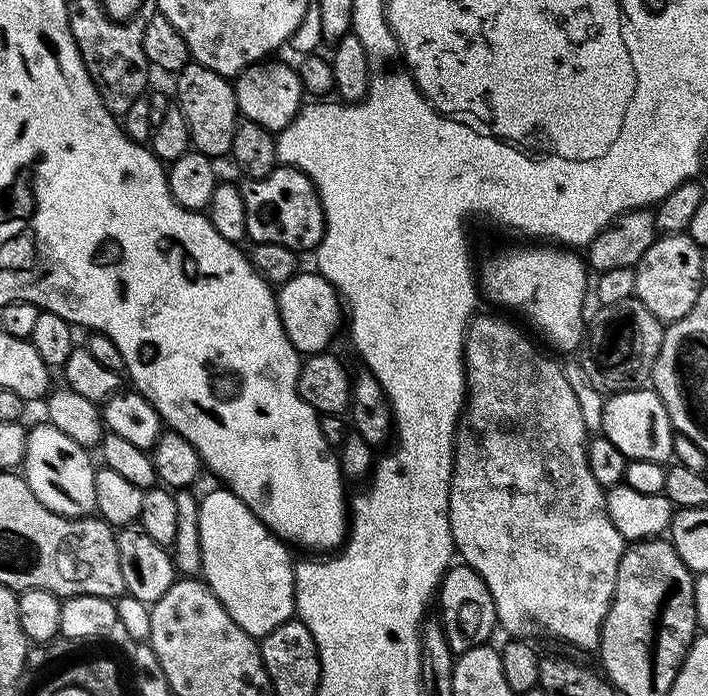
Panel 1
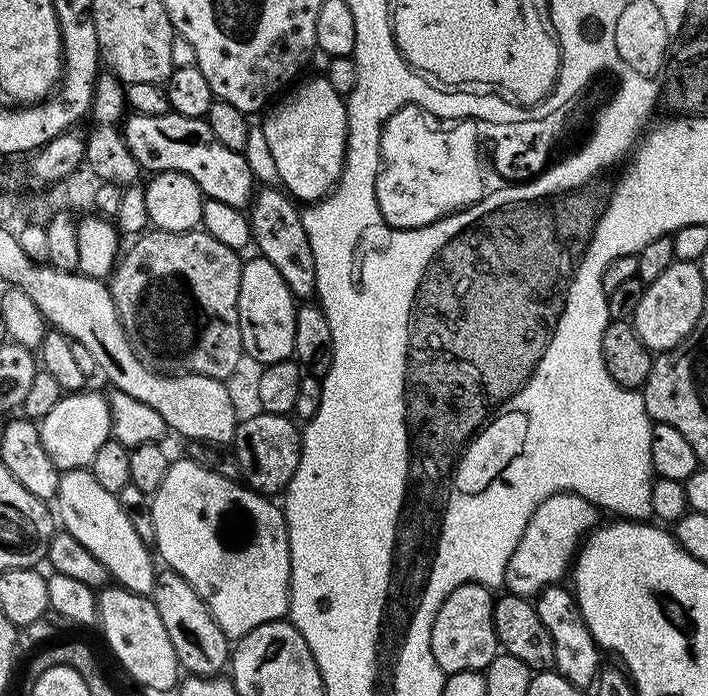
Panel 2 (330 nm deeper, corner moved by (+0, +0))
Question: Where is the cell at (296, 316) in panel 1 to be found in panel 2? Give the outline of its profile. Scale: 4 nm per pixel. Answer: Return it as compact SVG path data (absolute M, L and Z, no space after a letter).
M263 258L245 259L238 286L238 330L242 330L245 357L257 360L257 365L291 360L294 356L294 322L298 301L293 296L286 278Z

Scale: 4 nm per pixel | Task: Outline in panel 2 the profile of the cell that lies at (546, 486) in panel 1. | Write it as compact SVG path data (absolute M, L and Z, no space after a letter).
M559 492L546 498L546 502L542 502L538 510L534 510L530 522L526 522L526 530L522 530L518 547L514 554L510 554L504 575L507 591L513 596L532 598L543 588L559 585L563 581L560 579L569 575L582 541L597 527L596 515L596 505L573 492Z

